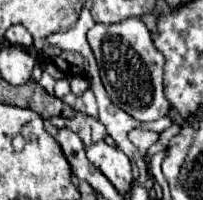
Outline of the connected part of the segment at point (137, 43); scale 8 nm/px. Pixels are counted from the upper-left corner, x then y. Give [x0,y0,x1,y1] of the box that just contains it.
[88,18,170,122]

